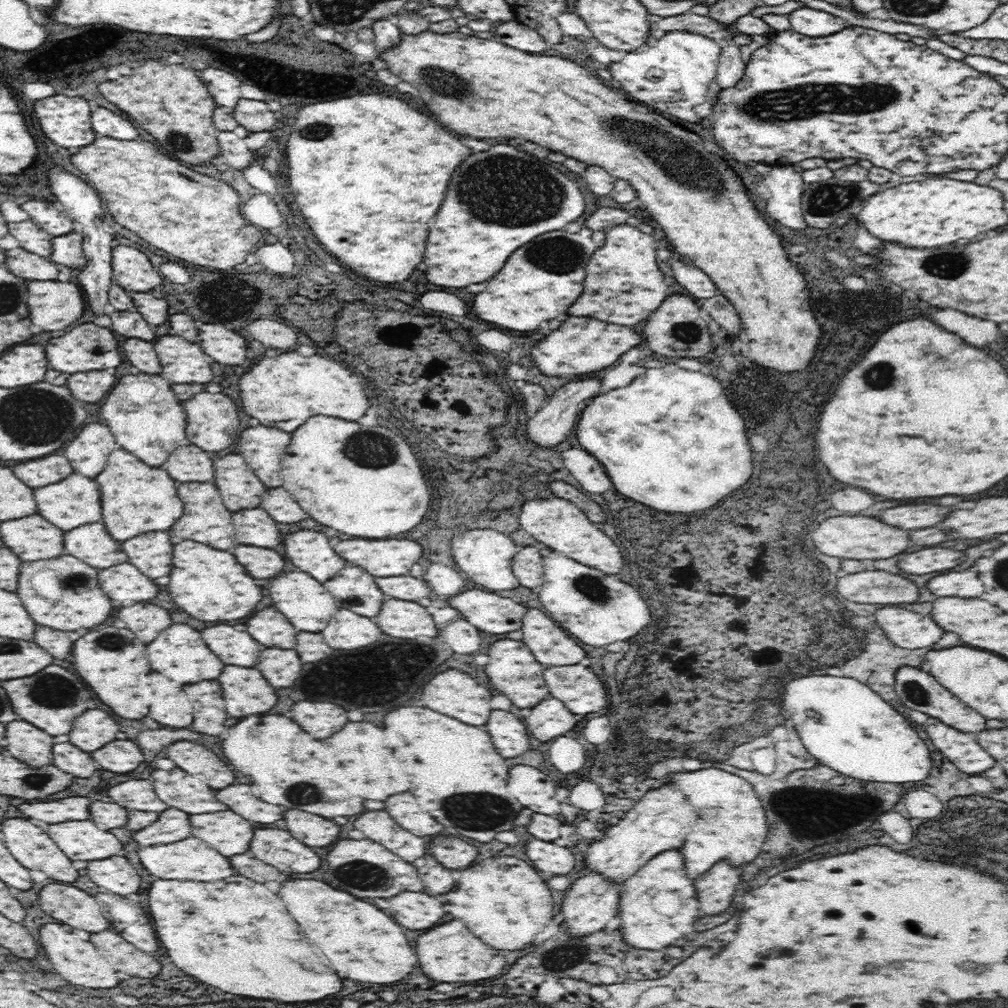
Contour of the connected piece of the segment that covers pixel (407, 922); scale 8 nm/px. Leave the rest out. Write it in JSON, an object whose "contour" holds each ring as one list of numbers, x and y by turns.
{"contour":[[400,892,398,896,388,900,370,900,370,904,376,904,376,908,392,916,398,924,402,924,408,930,432,928,444,916,442,904,436,898,430,898,422,892]]}

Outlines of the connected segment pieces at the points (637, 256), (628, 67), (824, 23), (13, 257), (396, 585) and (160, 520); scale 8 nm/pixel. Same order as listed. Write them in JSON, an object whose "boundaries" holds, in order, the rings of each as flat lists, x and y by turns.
{"boundaries":[[[620,224,606,234,604,244,588,260,584,292,570,306,568,316,592,316,608,324,634,328,660,308,668,298,666,288,664,272,658,266,656,240,650,234,642,234,636,226]],[[672,30,666,32,652,48,642,48,638,52,628,52,624,60,612,62,608,66,608,72,616,82,622,86,622,94,626,94,630,100,640,102,666,118,674,120,690,120,692,124,700,122,700,116,696,116,694,106,704,104,708,98,708,88,712,80,718,76,718,64,722,58,722,48,716,44,716,40,686,32,686,30]],[[802,8,794,10,788,14,792,30,800,32,802,36,832,36,850,24,838,16,832,16,822,10,812,10,812,8]],[[24,248,8,250,4,266,24,280,58,280,60,276,56,262,44,256,36,256]],[[386,576,386,578,376,578,378,588,386,594,386,598,396,598,396,600,408,600,408,602,418,602,420,598,430,596,430,584,426,580,418,580,408,576]],[[114,450,108,458,102,474,94,478,102,492,102,524,108,528,110,536,124,544,126,540,140,536,144,532,164,532,170,530,176,520,184,514,184,502,178,496,178,482,172,480,162,468,146,466,134,454,126,450]]]}

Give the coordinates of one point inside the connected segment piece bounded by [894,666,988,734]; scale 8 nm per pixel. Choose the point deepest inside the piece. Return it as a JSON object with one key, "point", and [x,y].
{"point":[916,690]}

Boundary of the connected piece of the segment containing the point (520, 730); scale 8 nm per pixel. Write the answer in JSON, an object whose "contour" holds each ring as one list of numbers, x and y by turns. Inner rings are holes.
{"contour":[[494,710,490,714,490,720,482,726,490,736,492,742,496,744,496,750,504,756,504,758,514,758,520,756,522,752,526,752,530,746,530,732,526,728,526,724,516,718,510,712,502,712,502,710]]}

